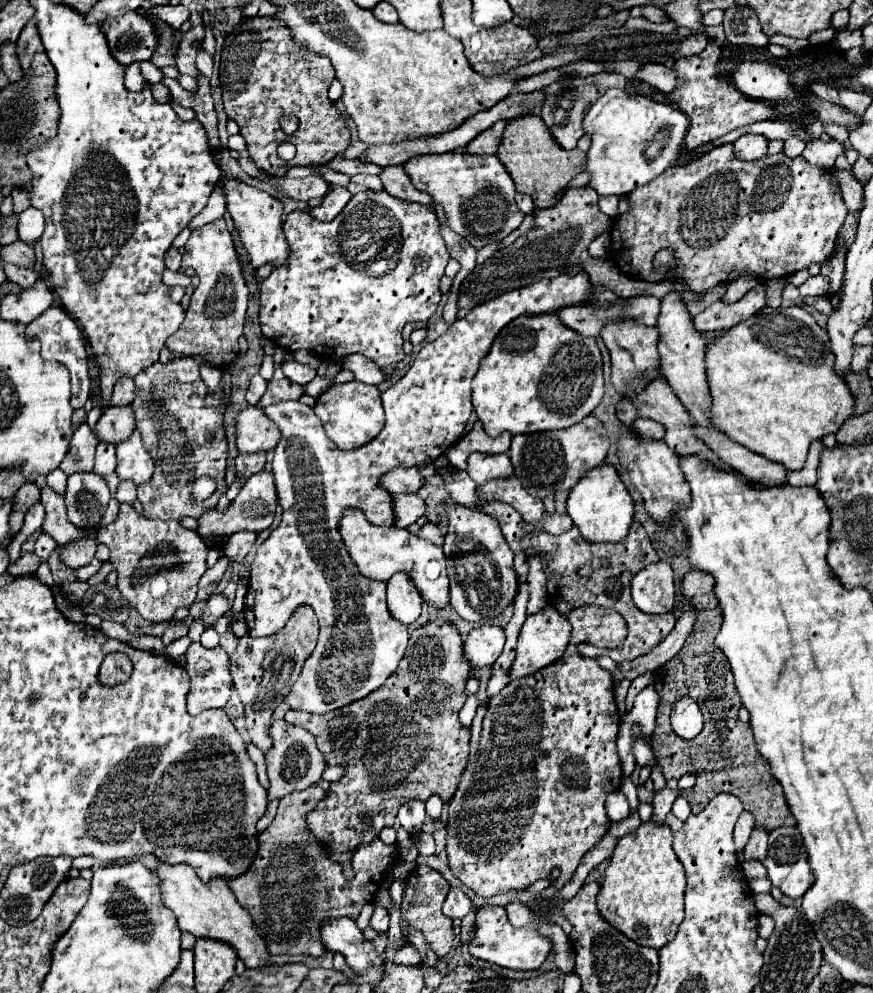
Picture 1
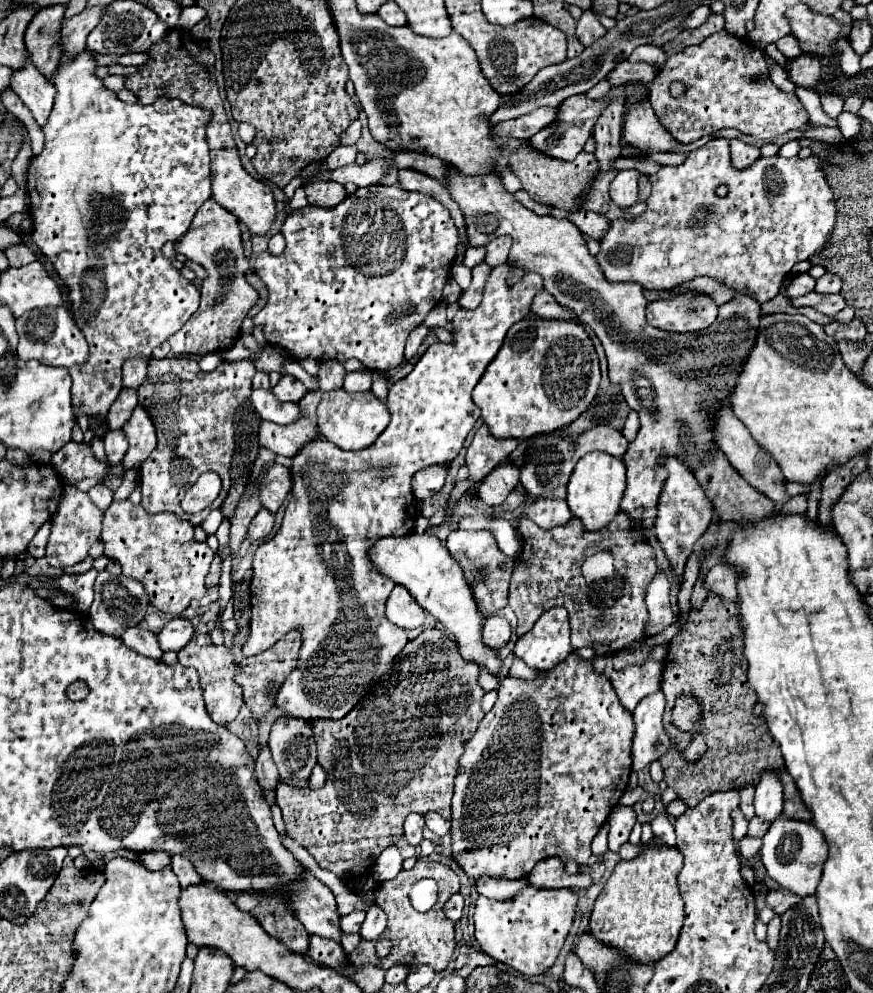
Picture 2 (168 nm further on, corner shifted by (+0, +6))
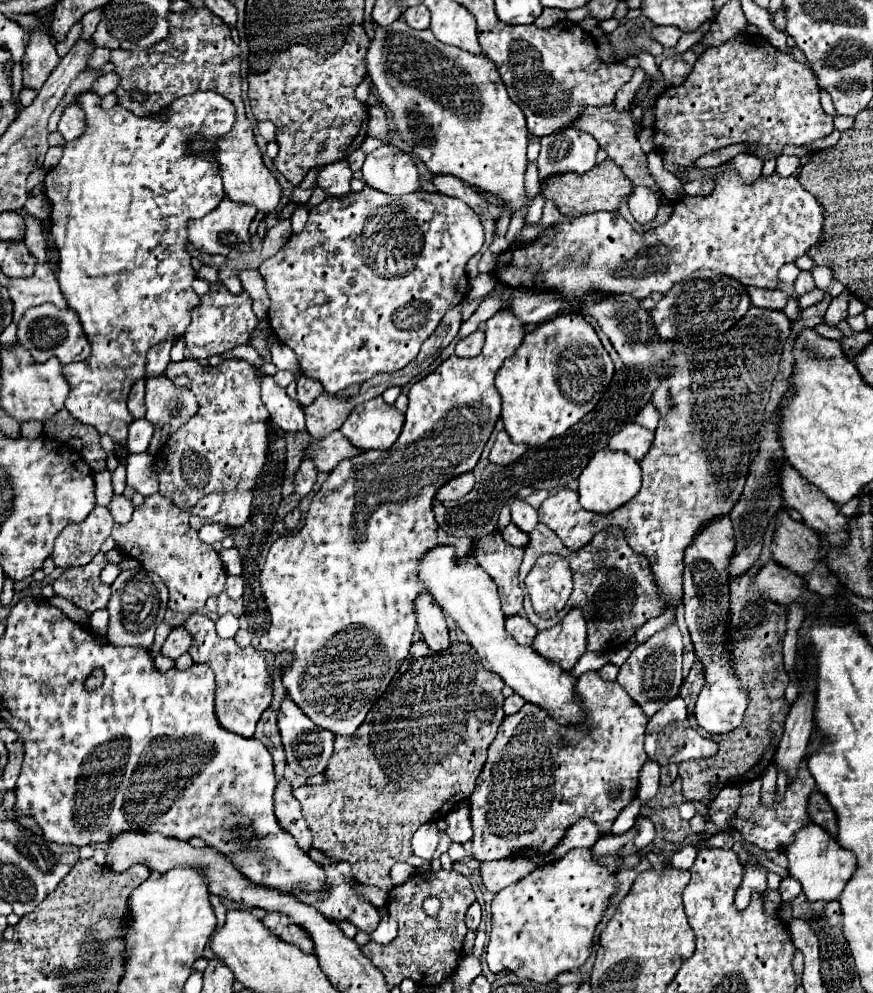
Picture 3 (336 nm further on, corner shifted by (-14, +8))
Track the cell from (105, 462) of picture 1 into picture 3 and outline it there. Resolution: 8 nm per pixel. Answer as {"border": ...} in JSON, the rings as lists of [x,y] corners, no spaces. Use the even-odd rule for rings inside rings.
{"border":[[[134,419],[128,433],[128,451],[144,453],[150,445],[152,435],[154,435],[154,425],[148,419]]]}

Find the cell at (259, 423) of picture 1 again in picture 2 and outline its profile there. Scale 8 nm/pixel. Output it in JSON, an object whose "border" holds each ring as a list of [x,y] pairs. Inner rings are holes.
{"border":[[[322,389],[308,391],[300,399],[300,407],[302,407],[304,415],[292,425],[276,425],[270,421],[262,421],[260,423],[262,427],[258,431],[258,445],[274,451],[276,455],[294,457],[304,443],[308,443],[310,439],[314,439],[314,435],[318,435],[316,407],[318,407],[322,395],[324,395]]]}

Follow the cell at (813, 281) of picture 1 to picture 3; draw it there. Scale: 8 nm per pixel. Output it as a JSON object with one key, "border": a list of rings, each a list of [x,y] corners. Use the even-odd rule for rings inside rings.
{"border":[[[800,271],[800,275],[794,281],[794,287],[796,287],[796,295],[798,297],[804,295],[804,293],[808,293],[808,291],[812,291],[816,285],[814,285],[814,279],[812,279],[810,271]]]}

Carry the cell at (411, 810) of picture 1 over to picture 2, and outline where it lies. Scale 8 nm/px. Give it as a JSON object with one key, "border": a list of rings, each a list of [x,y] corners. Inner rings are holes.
{"border":[[[410,813],[404,821],[404,835],[410,841],[410,845],[418,845],[422,839],[422,829],[424,829],[424,817],[418,813]]]}

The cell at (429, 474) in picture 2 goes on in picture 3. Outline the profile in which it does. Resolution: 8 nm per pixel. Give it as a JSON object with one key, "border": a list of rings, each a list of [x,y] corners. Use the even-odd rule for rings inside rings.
{"border":[[[464,473],[464,475],[460,475],[460,477],[448,481],[448,483],[444,485],[444,489],[438,491],[436,499],[438,499],[440,503],[444,503],[444,501],[458,501],[458,499],[464,497],[468,491],[472,491],[472,487],[474,487],[474,475],[472,475],[472,473]]]}

